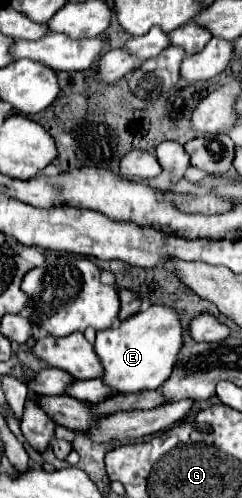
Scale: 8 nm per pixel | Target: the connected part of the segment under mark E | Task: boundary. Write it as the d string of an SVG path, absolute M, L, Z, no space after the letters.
M149 306L147 310L123 320L117 328L97 332L95 354L103 364L101 382L119 394L159 388L167 380L167 374L171 374L171 368L175 366L179 348L183 346L181 336L183 328L177 312L173 308L163 306Z

